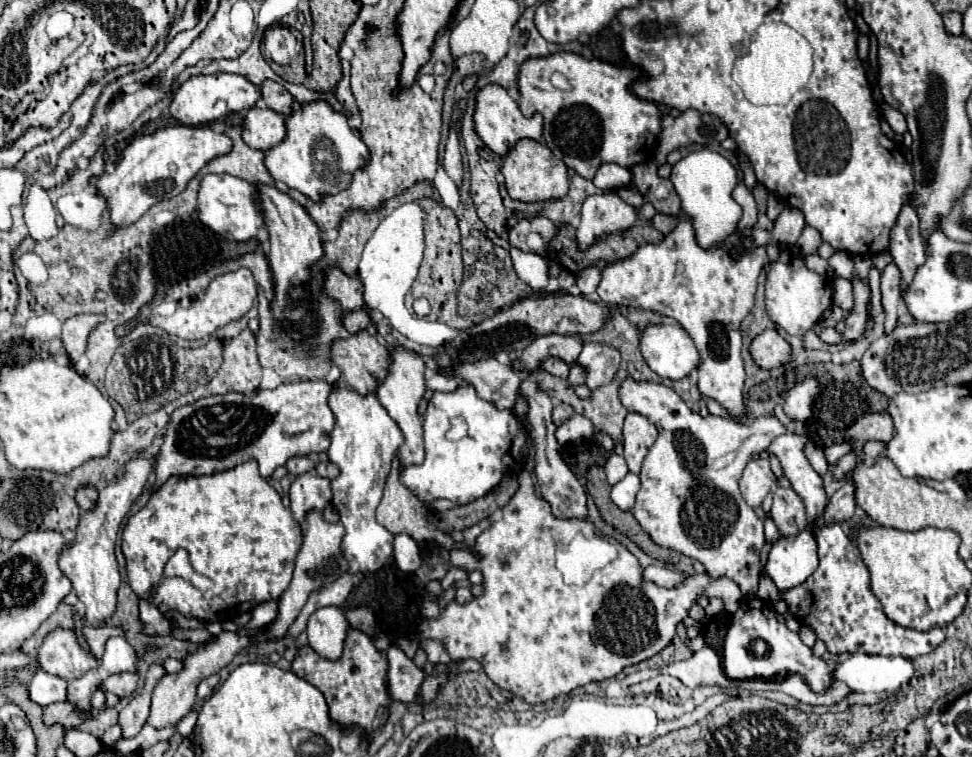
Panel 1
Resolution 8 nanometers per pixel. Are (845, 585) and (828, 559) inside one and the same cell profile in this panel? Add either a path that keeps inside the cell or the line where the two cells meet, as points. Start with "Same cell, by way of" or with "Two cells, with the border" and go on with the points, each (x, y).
Same cell, by way of (835, 572)

